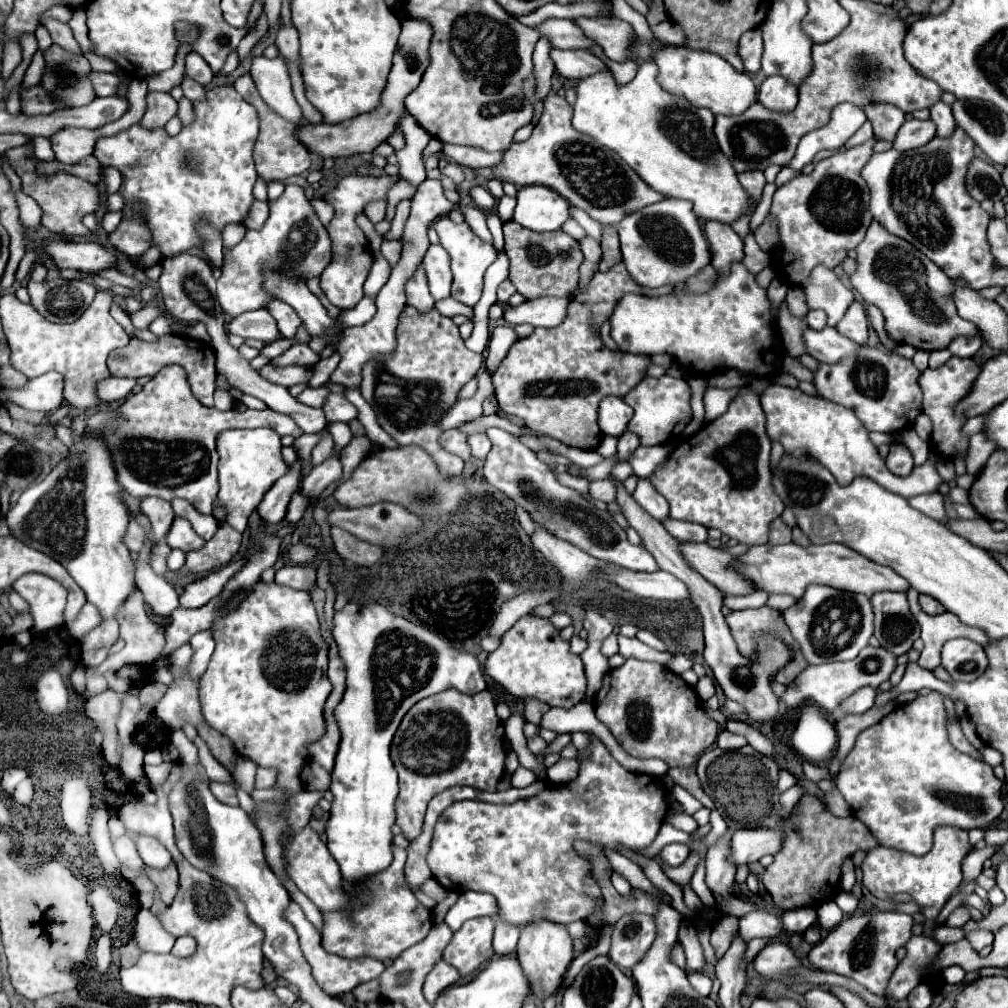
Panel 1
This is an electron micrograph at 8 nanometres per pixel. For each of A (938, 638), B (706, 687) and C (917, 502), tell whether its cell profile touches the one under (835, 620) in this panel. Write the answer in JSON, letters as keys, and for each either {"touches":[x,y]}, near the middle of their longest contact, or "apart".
{"A":"apart","B":"apart","C":"apart"}

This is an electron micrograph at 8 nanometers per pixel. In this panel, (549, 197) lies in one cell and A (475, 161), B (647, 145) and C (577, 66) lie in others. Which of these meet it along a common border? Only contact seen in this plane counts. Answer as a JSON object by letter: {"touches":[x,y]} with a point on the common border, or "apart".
{"A":"apart","B":"apart","C":"apart"}

